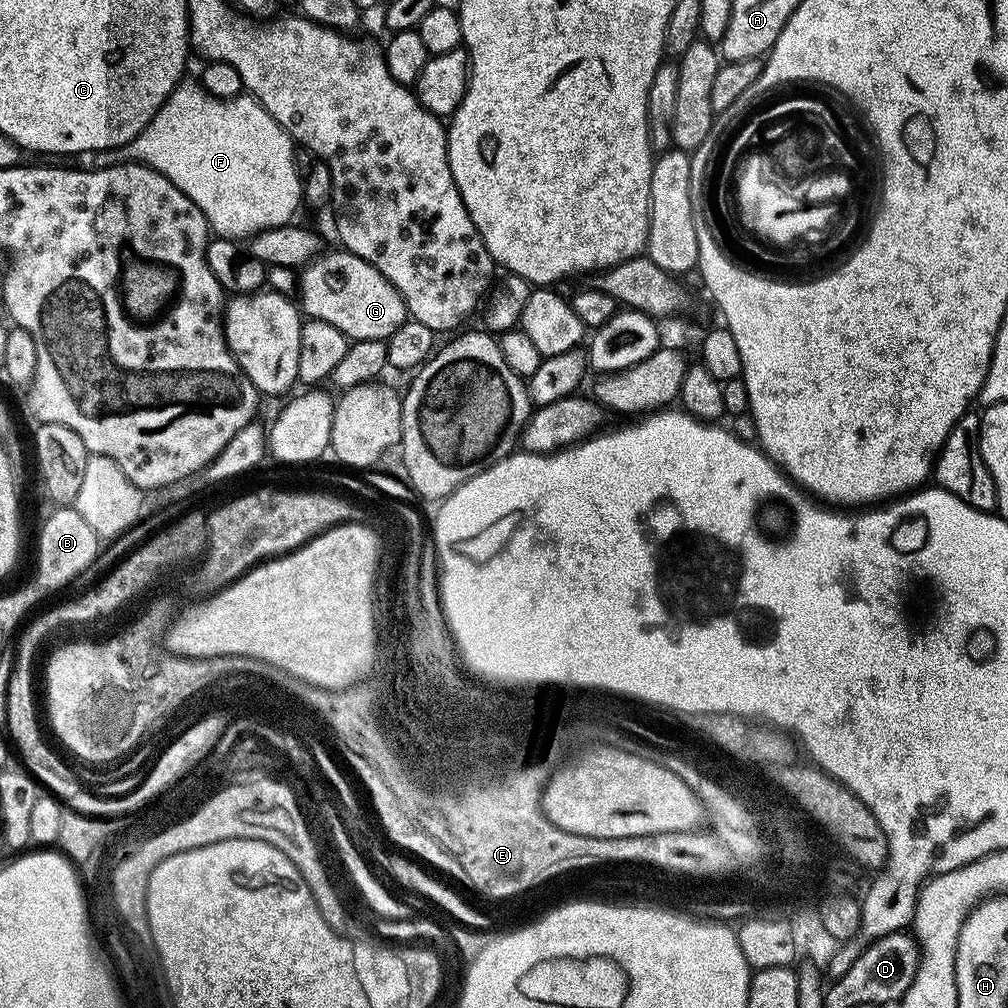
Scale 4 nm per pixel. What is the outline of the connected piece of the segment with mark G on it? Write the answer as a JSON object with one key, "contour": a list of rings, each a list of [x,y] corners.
{"contour":[[[347,250],[340,252],[325,251],[323,254],[305,264],[298,272],[298,307],[305,317],[330,322],[330,326],[338,326],[349,341],[376,339],[387,341],[388,337],[409,319],[408,308],[404,305],[402,294],[384,277],[370,262],[358,258]]]}

